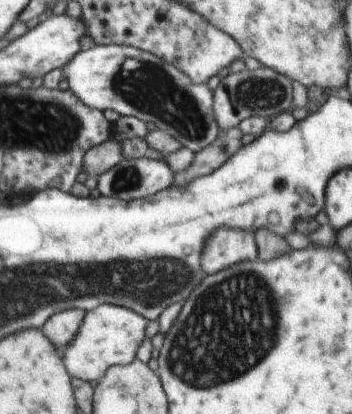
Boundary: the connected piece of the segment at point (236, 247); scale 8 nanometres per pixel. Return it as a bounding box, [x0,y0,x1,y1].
[201,230,258,274]

